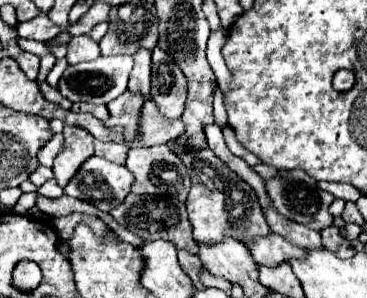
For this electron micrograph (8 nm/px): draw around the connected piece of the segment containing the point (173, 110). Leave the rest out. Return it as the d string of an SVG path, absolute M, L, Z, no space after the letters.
M153 50L151 100L167 118L179 118L187 100L187 78L165 50Z

